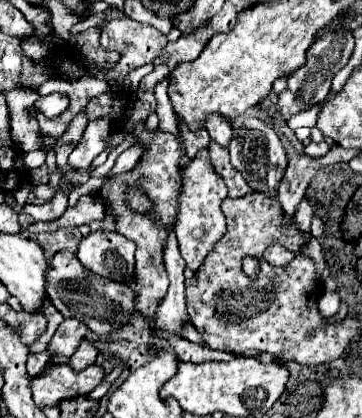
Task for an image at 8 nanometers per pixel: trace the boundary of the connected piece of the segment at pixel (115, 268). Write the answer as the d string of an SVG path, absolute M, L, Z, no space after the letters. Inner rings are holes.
M90 232L90 236L82 238L76 256L94 274L132 286L134 250L136 244L122 234Z

